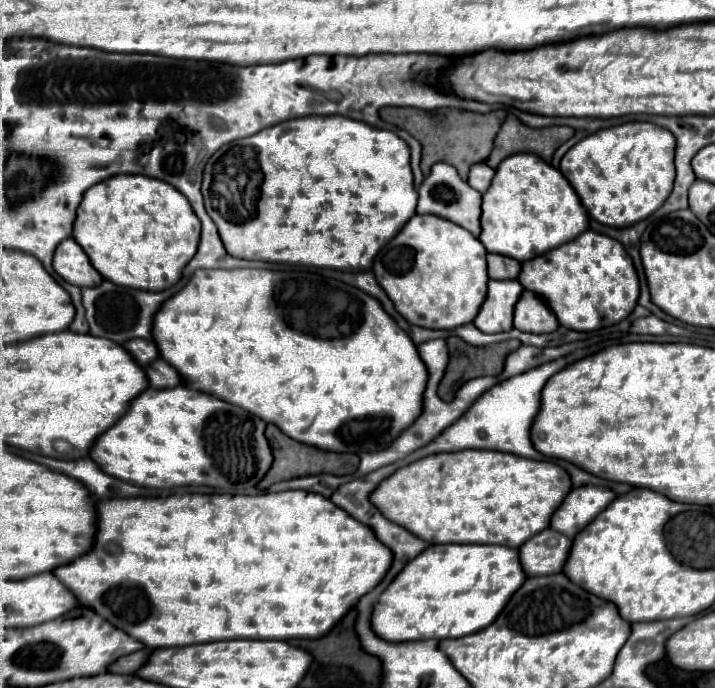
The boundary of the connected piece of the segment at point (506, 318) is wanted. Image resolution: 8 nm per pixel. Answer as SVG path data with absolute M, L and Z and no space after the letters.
M490 281L486 301L474 319L482 333L500 333L512 329L514 305L524 287L518 281Z

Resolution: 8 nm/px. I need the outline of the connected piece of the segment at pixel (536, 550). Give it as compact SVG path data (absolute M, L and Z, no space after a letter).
M544 529L538 535L530 537L518 551L522 559L522 569L528 575L552 575L562 571L572 539L560 535L554 529Z

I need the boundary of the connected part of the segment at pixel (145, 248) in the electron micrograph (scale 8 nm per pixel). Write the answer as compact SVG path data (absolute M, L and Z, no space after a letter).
M116 175L86 191L78 207L72 237L104 279L110 279L120 287L162 291L180 279L182 269L194 257L200 241L200 219L194 215L190 201L170 183L144 175Z

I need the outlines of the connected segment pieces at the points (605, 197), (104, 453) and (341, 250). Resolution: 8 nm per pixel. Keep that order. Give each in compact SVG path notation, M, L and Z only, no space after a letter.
M624 123L600 129L576 143L560 163L560 171L580 195L588 215L602 225L630 227L650 217L668 199L674 185L676 139L652 123Z
M186 385L172 389L148 387L142 395L138 395L138 399L134 399L134 403L130 403L130 411L126 411L126 415L122 415L110 431L104 431L94 441L88 455L104 473L142 487L170 489L180 485L206 485L220 487L226 493L256 495L258 481L272 465L272 453L264 437L264 427L266 423L248 411Z
M308 115L300 119L282 121L274 127L266 127L260 133L240 139L236 143L220 147L206 163L202 171L202 195L208 215L218 227L220 239L226 251L240 259L284 263L284 265L310 265L310 267L328 267L338 271L366 271L372 269L372 261L378 251L406 225L406 221L416 213L418 191L414 187L414 177L410 169L410 147L392 131L370 127L362 121L352 121L348 117L330 117L330 115Z

